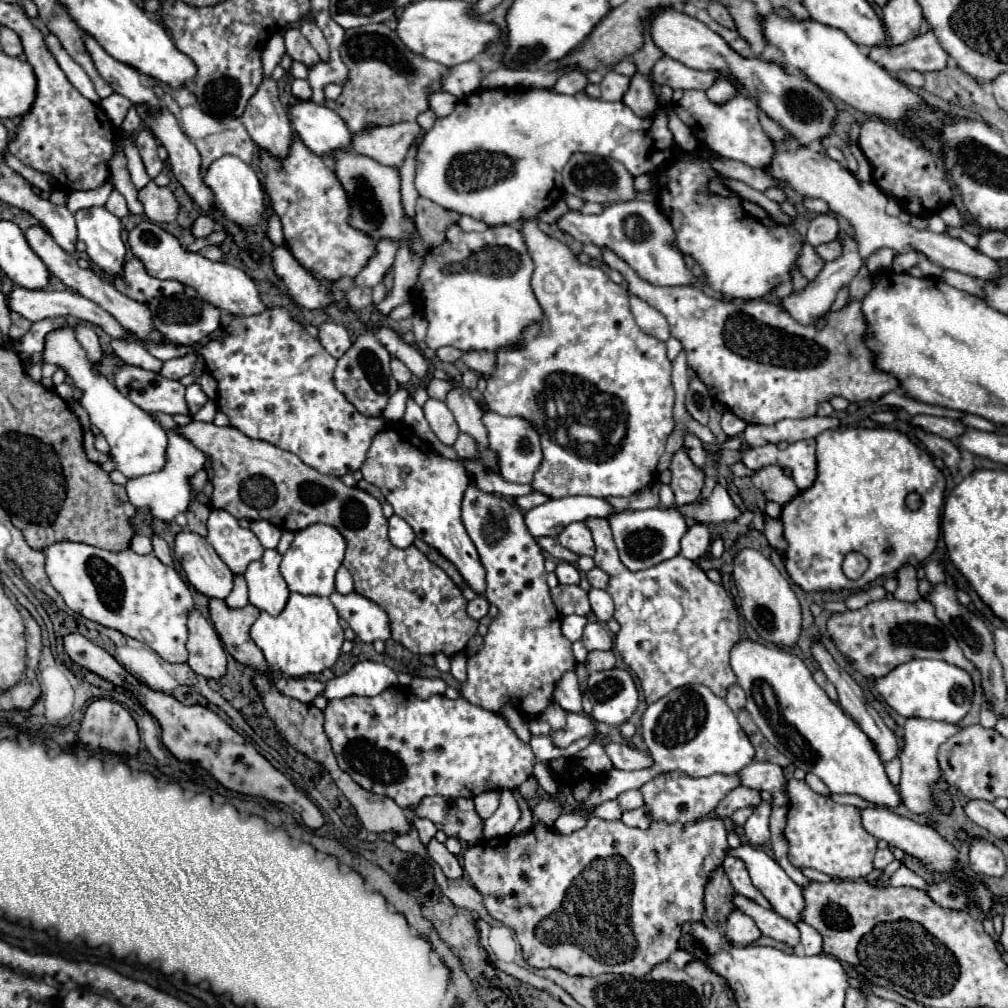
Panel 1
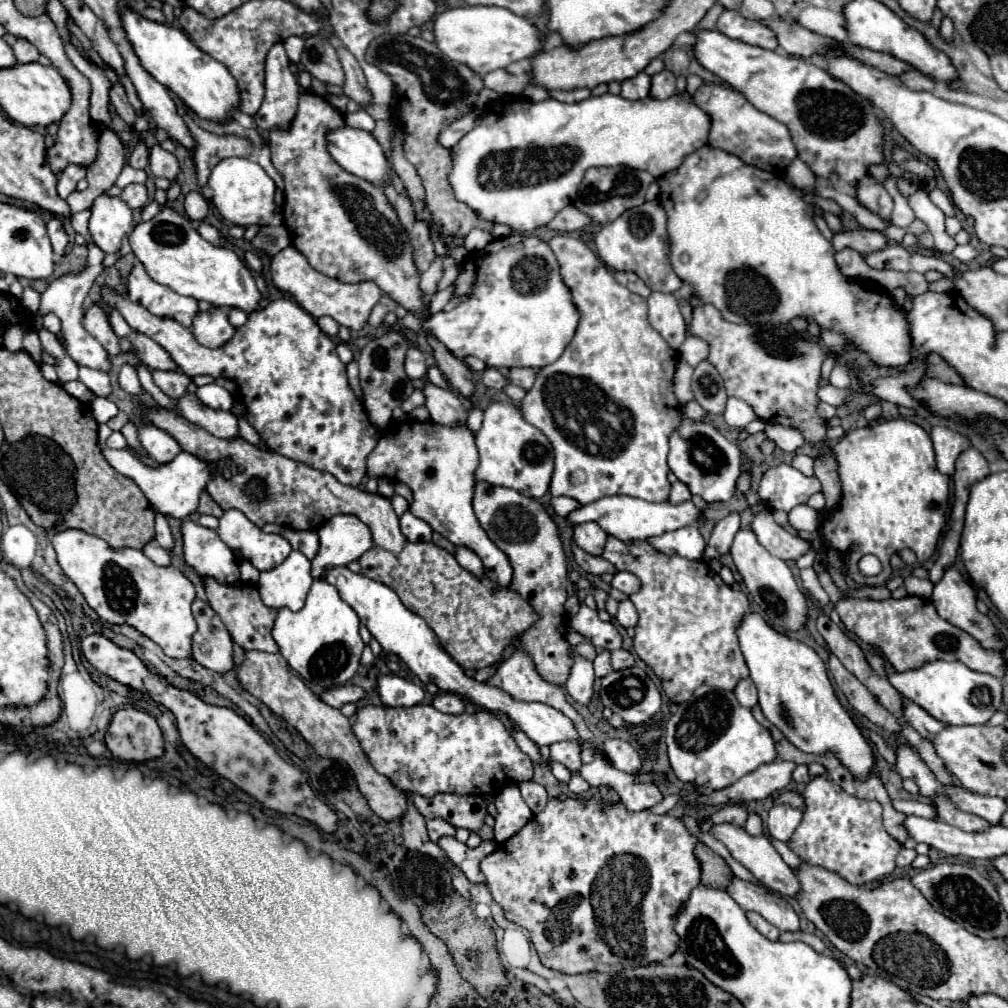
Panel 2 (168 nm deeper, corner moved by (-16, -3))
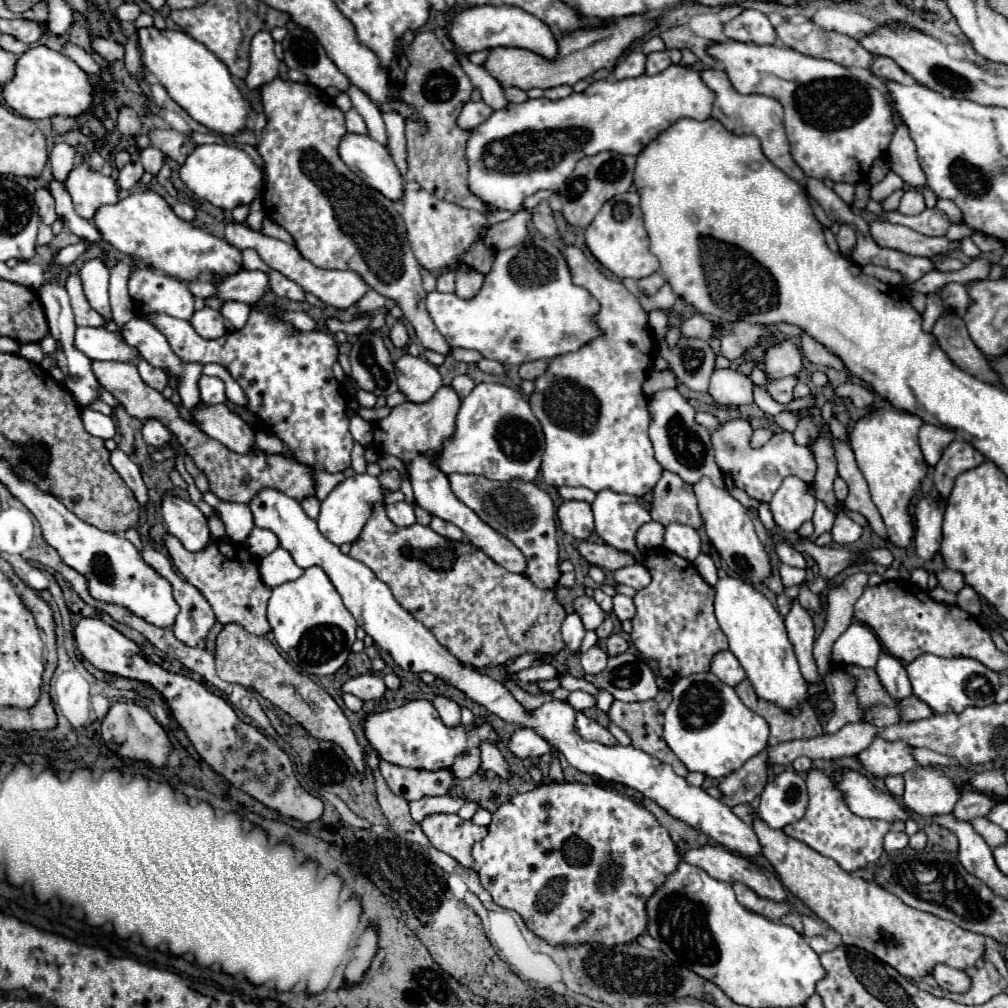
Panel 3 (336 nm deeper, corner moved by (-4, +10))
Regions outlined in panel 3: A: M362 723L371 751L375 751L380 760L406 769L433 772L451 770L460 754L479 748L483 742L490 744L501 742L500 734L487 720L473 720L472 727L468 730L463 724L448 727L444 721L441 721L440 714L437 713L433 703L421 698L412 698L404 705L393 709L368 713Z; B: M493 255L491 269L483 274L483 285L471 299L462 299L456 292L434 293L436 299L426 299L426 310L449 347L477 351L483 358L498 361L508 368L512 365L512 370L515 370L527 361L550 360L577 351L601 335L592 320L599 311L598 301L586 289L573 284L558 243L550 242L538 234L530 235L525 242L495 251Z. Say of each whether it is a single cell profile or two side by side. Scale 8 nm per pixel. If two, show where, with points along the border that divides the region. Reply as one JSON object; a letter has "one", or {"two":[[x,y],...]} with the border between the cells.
{"A":"one","B":"one"}

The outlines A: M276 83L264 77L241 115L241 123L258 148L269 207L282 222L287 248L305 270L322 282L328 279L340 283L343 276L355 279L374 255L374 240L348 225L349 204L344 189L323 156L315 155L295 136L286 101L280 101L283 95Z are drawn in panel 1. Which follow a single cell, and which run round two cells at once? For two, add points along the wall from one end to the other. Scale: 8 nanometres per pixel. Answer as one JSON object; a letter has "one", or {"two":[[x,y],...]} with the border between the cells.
{"A":{"two":[[295,136],[289,147],[289,152],[282,160],[272,156],[265,150],[258,150]]}}

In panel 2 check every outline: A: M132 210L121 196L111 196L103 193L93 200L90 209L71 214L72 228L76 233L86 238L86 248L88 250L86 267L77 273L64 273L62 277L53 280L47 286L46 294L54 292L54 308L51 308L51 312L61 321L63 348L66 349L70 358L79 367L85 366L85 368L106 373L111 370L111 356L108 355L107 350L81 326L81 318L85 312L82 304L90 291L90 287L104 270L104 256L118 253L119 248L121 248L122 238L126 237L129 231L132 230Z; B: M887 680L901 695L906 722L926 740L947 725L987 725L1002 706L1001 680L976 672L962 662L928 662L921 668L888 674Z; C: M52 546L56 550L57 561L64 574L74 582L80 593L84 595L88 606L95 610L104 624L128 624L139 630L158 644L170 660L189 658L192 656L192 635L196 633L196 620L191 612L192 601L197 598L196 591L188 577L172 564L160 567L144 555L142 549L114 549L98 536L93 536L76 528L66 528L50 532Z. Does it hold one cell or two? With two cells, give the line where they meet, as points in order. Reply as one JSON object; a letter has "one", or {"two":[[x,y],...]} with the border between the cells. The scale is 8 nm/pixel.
{"A":{"two":[[89,209],[88,231],[93,241],[105,254]]},"B":{"two":[[901,697],[908,697],[923,707],[933,717],[947,724]]},"C":"one"}

